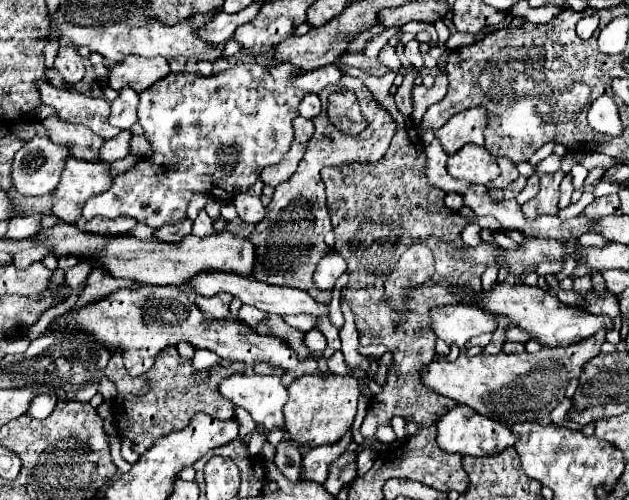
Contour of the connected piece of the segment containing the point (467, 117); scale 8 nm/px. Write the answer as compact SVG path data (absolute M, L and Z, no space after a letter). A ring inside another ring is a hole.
M483 105L465 109L457 115L453 115L437 133L435 137L443 143L447 153L455 153L465 143L483 145L485 143L485 131L487 127L487 109Z

